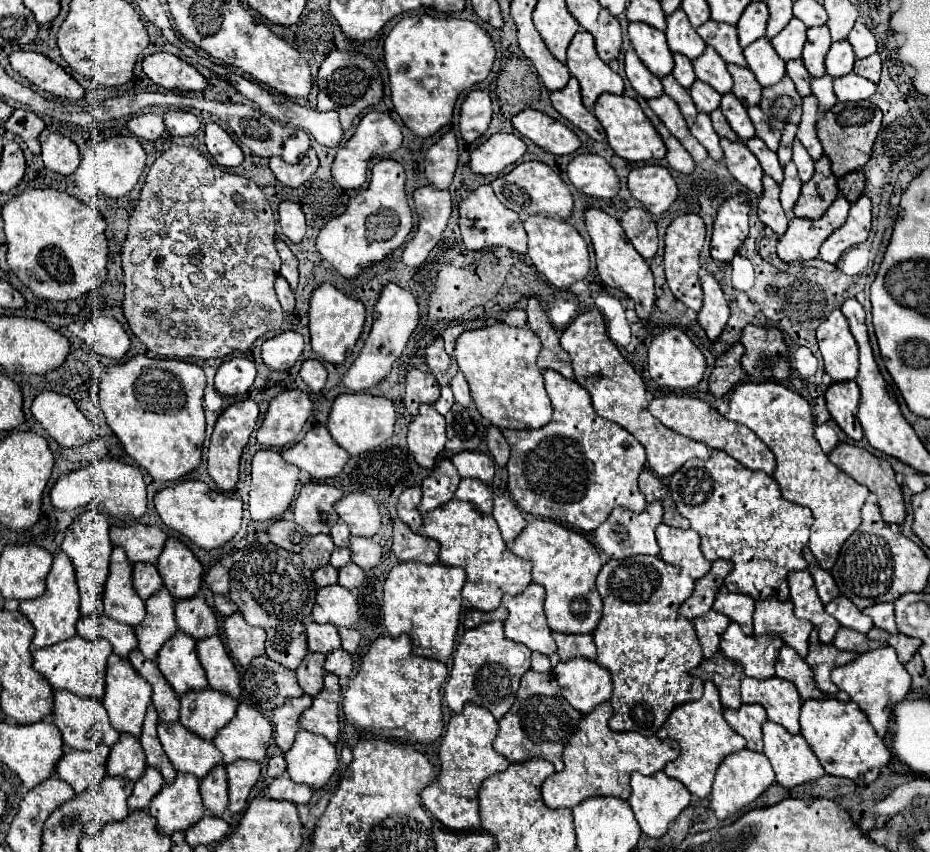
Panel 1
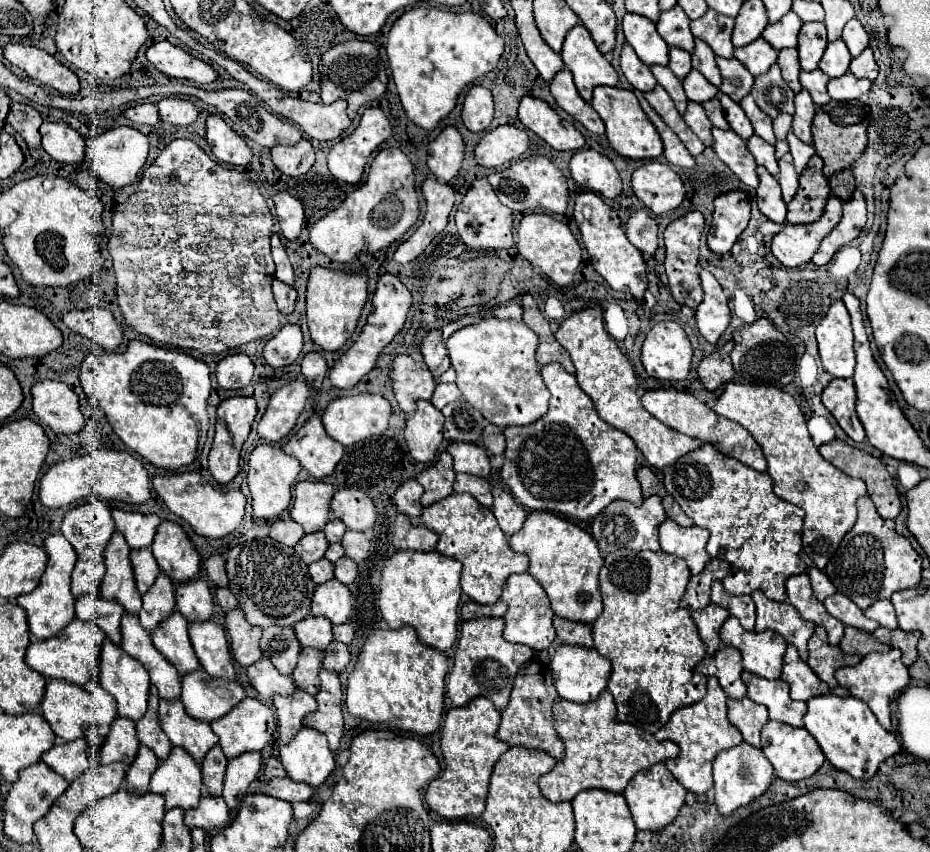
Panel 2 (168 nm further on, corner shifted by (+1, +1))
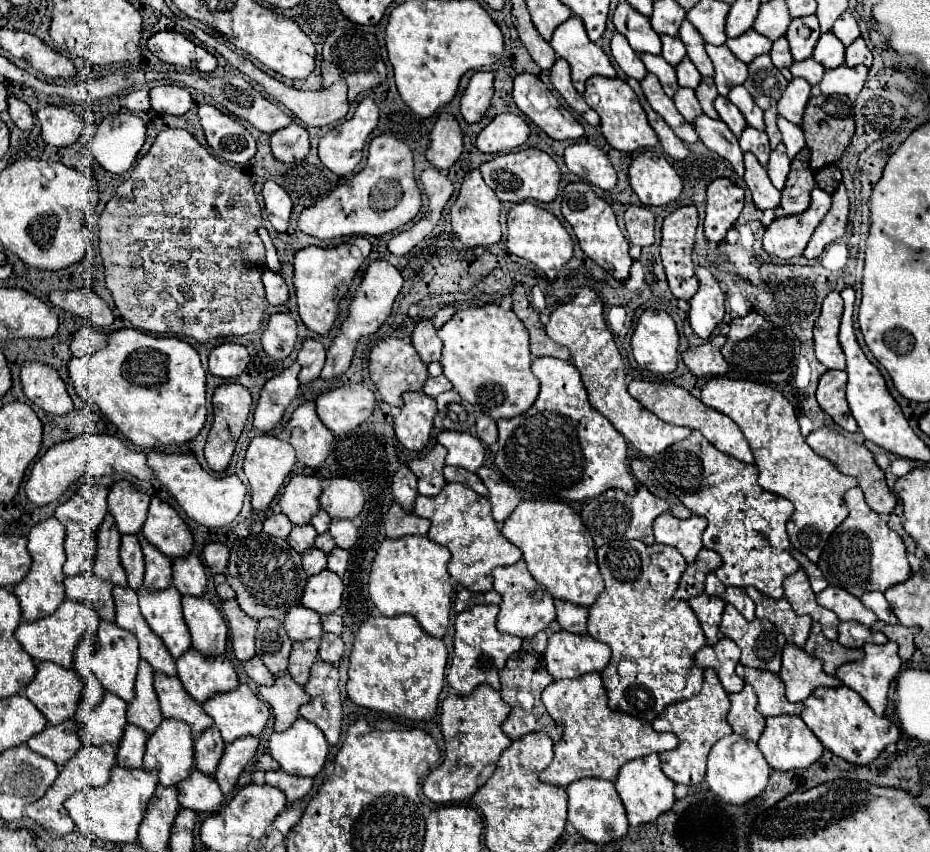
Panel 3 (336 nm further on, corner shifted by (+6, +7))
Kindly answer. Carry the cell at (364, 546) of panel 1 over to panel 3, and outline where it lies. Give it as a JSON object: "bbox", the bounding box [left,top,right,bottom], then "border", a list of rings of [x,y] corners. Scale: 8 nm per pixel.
{"bbox":[330,520,358,550],"border":[[[332,520],[330,534],[336,540],[336,546],[340,546],[344,550],[350,550],[358,540],[358,530],[350,520]]]}

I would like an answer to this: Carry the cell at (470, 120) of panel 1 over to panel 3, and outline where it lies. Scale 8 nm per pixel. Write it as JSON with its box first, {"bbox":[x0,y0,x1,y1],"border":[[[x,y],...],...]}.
{"bbox":[462,72,494,124],"border":[[[476,72],[470,78],[466,92],[462,94],[462,116],[468,124],[480,122],[490,106],[494,96],[494,74],[492,72]]]}

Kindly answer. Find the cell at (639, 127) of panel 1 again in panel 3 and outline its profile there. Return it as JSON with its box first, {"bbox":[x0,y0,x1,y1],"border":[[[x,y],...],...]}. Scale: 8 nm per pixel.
{"bbox":[584,76,658,152],"border":[[[592,76],[586,80],[586,92],[584,92],[586,104],[598,112],[602,124],[600,130],[608,144],[614,150],[622,152],[634,152],[638,148],[654,148],[658,144],[656,132],[650,128],[646,120],[646,112],[642,110],[634,90],[620,78],[604,78],[604,76]]]}

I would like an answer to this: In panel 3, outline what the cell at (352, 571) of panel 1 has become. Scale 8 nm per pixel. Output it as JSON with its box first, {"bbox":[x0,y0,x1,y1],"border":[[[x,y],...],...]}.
{"bbox":[328,548,348,576],"border":[[[334,548],[330,554],[328,554],[328,570],[336,572],[338,576],[344,574],[346,570],[346,564],[348,564],[348,552],[342,550],[342,548]]]}

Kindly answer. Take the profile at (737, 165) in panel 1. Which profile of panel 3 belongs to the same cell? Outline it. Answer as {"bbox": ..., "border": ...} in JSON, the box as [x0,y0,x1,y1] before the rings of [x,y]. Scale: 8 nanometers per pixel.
{"bbox":[694,114,744,176],"border":[[[700,114],[694,122],[694,128],[700,136],[700,140],[718,156],[726,158],[738,176],[744,174],[744,162],[742,162],[742,150],[738,146],[738,138],[730,132],[730,128],[722,120],[708,118],[706,114]]]}

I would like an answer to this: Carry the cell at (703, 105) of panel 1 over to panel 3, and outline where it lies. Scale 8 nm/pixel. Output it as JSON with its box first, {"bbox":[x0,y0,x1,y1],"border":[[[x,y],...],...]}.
{"bbox":[676,56,702,88],"border":[[[686,56],[678,66],[676,66],[676,74],[678,74],[678,84],[686,86],[686,88],[698,88],[702,76],[696,70],[696,66],[692,64],[692,60]]]}

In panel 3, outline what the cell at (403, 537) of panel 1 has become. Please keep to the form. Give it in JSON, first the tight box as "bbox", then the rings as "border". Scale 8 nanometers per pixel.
{"bbox":[386,504,430,538],"border":[[[392,504],[386,514],[386,536],[388,538],[400,538],[408,534],[426,536],[430,530],[430,522],[426,518],[420,518],[416,514],[406,512],[400,504]]]}

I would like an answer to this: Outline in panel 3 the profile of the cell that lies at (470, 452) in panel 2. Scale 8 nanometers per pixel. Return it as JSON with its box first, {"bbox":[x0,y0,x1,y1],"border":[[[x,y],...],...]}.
{"bbox":[438,432,484,472],"border":[[[440,432],[438,442],[448,450],[446,464],[476,472],[484,460],[482,442],[466,432]]]}

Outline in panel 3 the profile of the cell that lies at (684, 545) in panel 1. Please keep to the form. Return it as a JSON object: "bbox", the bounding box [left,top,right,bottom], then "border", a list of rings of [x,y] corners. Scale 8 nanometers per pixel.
{"bbox":[654,512,706,564],"border":[[[670,512],[660,514],[654,522],[654,536],[658,544],[674,546],[682,552],[688,564],[692,564],[702,548],[702,532],[706,528],[704,516],[690,516],[688,520],[680,520]]]}

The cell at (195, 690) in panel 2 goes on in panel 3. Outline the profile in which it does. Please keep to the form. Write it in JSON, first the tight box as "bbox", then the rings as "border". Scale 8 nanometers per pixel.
{"bbox":[176,648,238,702],"border":[[[190,648],[176,660],[176,668],[186,692],[196,702],[204,702],[218,692],[228,692],[238,686],[236,670],[226,656],[204,658],[204,654]]]}

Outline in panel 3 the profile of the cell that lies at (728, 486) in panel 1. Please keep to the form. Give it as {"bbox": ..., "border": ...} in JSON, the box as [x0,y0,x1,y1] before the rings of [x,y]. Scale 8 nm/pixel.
{"bbox":[654,430,800,600],"border":[[[692,430],[686,440],[672,444],[658,454],[654,476],[668,492],[678,496],[686,508],[708,520],[702,544],[722,556],[722,566],[716,570],[716,576],[724,586],[754,586],[776,600],[784,596],[784,578],[800,568],[790,556],[786,534],[786,522],[792,516],[794,506],[786,498],[760,488],[754,464],[744,464],[722,454],[708,444],[700,432]]]}

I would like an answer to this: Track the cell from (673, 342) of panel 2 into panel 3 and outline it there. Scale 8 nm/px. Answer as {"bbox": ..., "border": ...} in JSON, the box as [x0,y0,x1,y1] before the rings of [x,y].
{"bbox":[632,310,678,372],"border":[[[644,310],[632,334],[632,354],[648,372],[674,372],[678,364],[678,332],[674,320],[662,310]]]}

